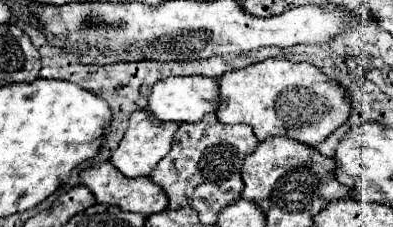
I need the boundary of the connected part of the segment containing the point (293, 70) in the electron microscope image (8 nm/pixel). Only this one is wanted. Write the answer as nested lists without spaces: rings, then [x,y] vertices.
[[[273,57],[219,77],[217,119],[221,123],[251,125],[259,141],[271,135],[285,135],[299,143],[315,145],[343,125],[349,111],[351,101],[345,97],[343,87],[309,63],[291,63],[285,57]]]

